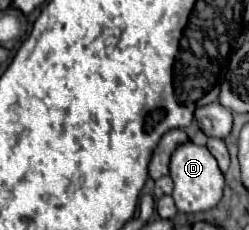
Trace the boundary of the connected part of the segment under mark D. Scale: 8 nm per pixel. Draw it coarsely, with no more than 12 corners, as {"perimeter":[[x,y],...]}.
{"perimeter":[[180,145],[170,161],[180,213],[214,209],[224,175],[206,147]]}

